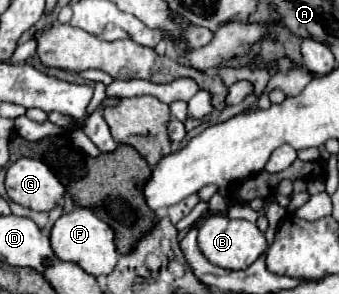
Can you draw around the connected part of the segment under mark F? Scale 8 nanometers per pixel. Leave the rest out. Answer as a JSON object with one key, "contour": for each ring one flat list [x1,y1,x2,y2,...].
{"contour":[[75,207,71,213,61,215,51,229,49,241,57,259,67,261,67,263,77,263,85,273,93,277,109,275,115,269,117,259,119,259,113,231,91,209,85,209,85,207]]}

